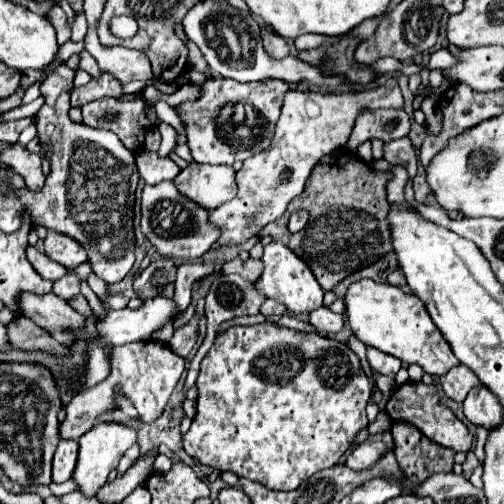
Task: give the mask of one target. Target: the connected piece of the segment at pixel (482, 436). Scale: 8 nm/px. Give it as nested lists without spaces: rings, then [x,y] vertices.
[[[476,427],[476,435],[478,435],[478,441],[476,441],[476,457],[478,461],[482,463],[484,461],[484,445],[486,445],[486,439],[488,439],[488,431],[482,429],[482,427]]]

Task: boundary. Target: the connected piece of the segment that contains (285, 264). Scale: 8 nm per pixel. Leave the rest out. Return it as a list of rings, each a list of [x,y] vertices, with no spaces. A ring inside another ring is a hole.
[[[272,241],[270,245],[266,245],[262,261],[264,261],[266,269],[264,269],[262,277],[256,281],[256,287],[260,287],[260,291],[264,291],[270,299],[282,301],[292,315],[308,315],[308,311],[322,307],[324,289],[316,281],[310,267],[294,251],[290,251],[284,243]]]

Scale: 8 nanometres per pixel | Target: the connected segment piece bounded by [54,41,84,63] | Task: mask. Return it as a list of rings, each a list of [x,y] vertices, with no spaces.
[[[68,41],[68,43],[64,43],[60,49],[58,49],[58,53],[56,53],[56,61],[60,61],[60,63],[66,63],[72,55],[76,55],[76,53],[80,53],[84,49],[84,41],[78,41],[78,43],[74,43],[74,41]]]

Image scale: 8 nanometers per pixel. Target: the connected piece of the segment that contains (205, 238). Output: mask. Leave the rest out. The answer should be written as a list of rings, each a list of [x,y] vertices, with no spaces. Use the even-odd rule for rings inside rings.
[[[162,181],[158,185],[146,185],[142,191],[142,231],[150,243],[158,249],[162,257],[194,261],[202,257],[220,237],[220,229],[210,221],[210,211],[192,199],[184,197],[172,181]]]

